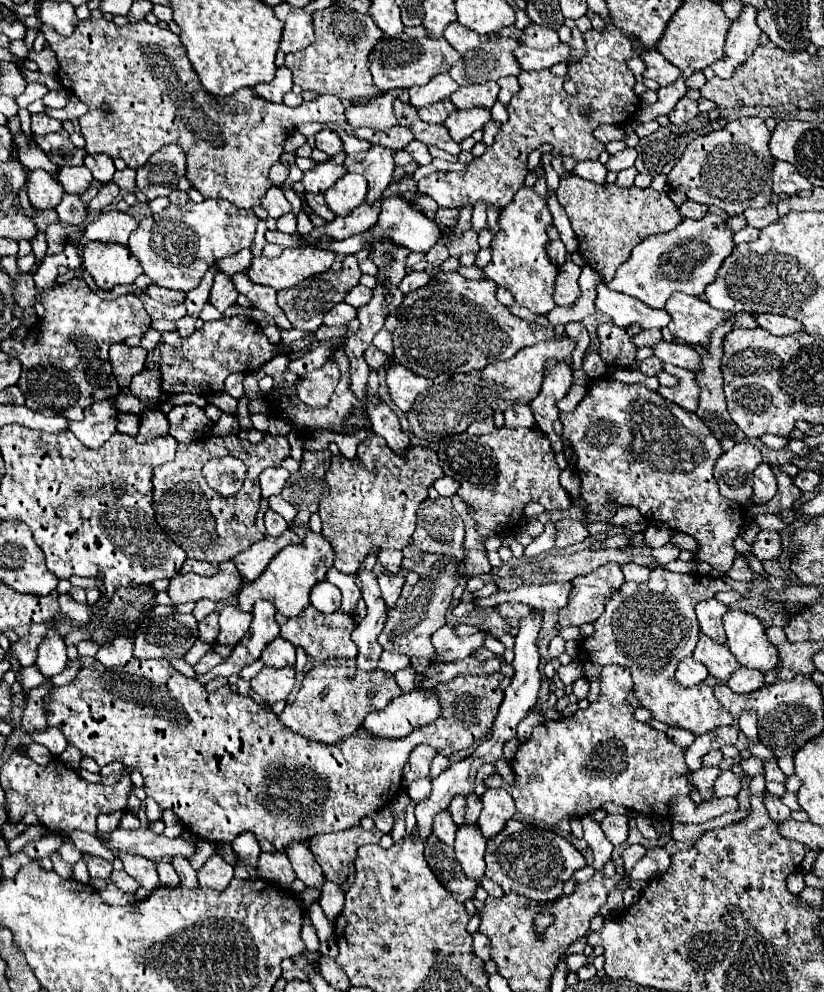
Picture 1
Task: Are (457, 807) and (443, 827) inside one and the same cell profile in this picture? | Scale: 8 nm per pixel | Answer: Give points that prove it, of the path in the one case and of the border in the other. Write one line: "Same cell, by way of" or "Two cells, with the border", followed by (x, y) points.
Two cells, with the border (448, 809), (451, 812), (453, 821), (455, 821), (455, 823), (458, 826)

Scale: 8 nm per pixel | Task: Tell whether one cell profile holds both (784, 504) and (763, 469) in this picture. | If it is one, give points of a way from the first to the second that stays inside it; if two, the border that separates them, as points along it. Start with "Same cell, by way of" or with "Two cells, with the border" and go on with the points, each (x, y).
Two cells, with the border (769, 502), (776, 495), (777, 488), (777, 480), (775, 474), (773, 473), (772, 466)

